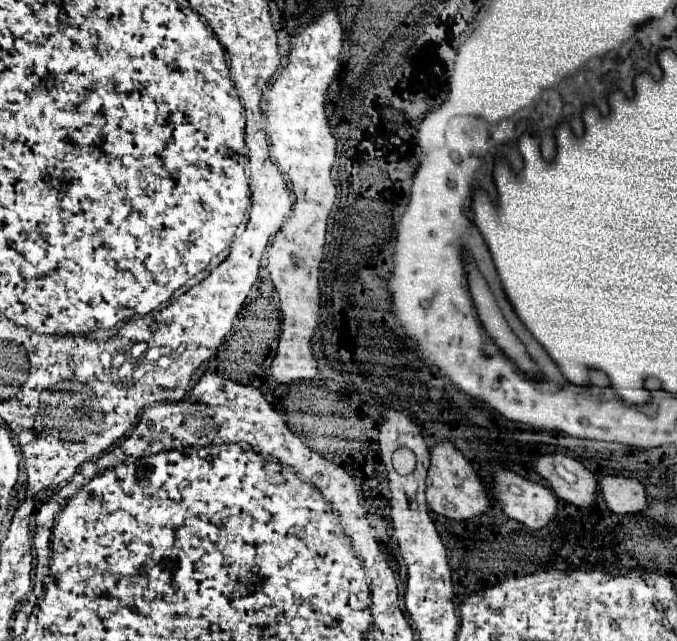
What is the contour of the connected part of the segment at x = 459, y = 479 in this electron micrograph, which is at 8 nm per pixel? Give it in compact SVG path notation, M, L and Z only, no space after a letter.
M448 440L436 444L436 448L432 450L430 470L428 470L428 480L426 480L426 500L436 514L446 516L456 522L472 520L488 512L490 508L490 496L482 484L480 474L474 470L470 462L466 462L462 452L456 450Z

